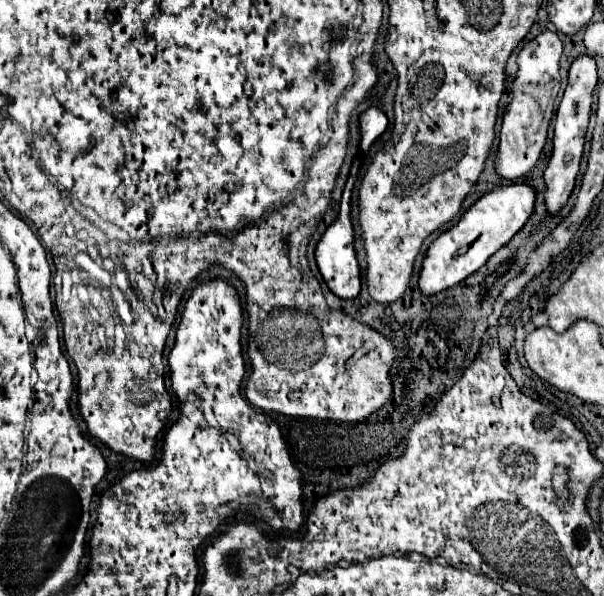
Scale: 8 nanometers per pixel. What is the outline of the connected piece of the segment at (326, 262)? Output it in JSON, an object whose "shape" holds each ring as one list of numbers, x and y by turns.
{"shape":[[355,159,352,163,348,180,345,184,342,198,341,198,341,211,339,211,339,217,337,221,323,233,319,245,317,245,317,251,315,251,315,259,317,259,317,265,319,265,319,271,325,279,325,283,329,285,329,289,341,297,341,299,353,299,359,295,361,291,361,267,359,267,359,261,357,261,357,255,355,255,355,245,353,245,353,223,351,223,351,196,352,189,358,178,358,172,361,167,361,162]]}

